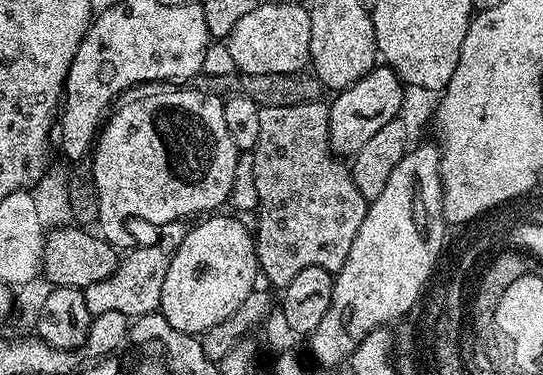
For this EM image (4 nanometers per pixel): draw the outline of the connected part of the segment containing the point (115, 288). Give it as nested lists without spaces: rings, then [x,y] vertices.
[[[176,219],[170,223],[160,224],[157,240],[126,250],[120,256],[115,273],[103,281],[95,281],[95,285],[83,288],[87,309],[92,316],[99,313],[123,313],[130,317],[154,314],[161,306],[163,297],[163,277],[167,277],[167,265],[171,265],[171,257],[183,245],[183,237],[187,237],[190,224],[184,219]]]

